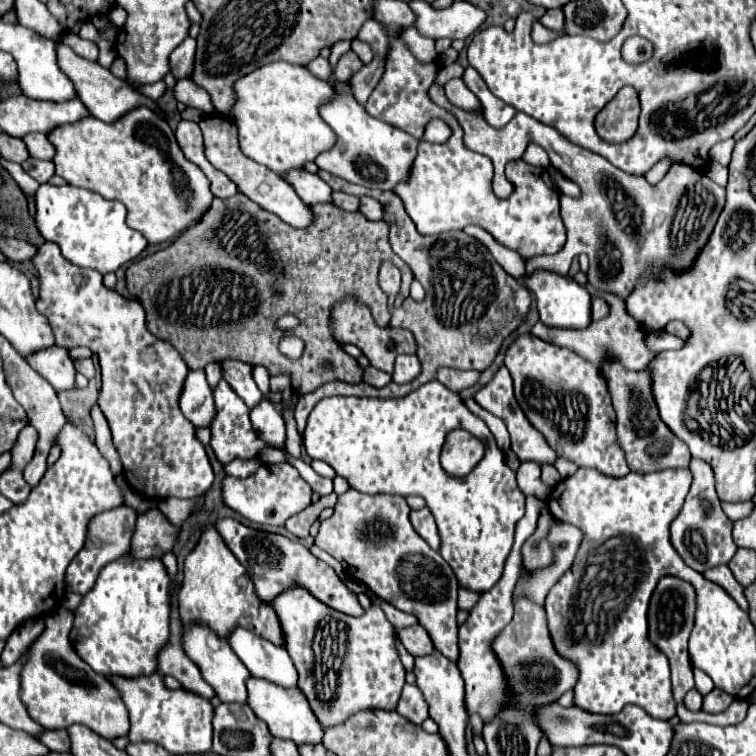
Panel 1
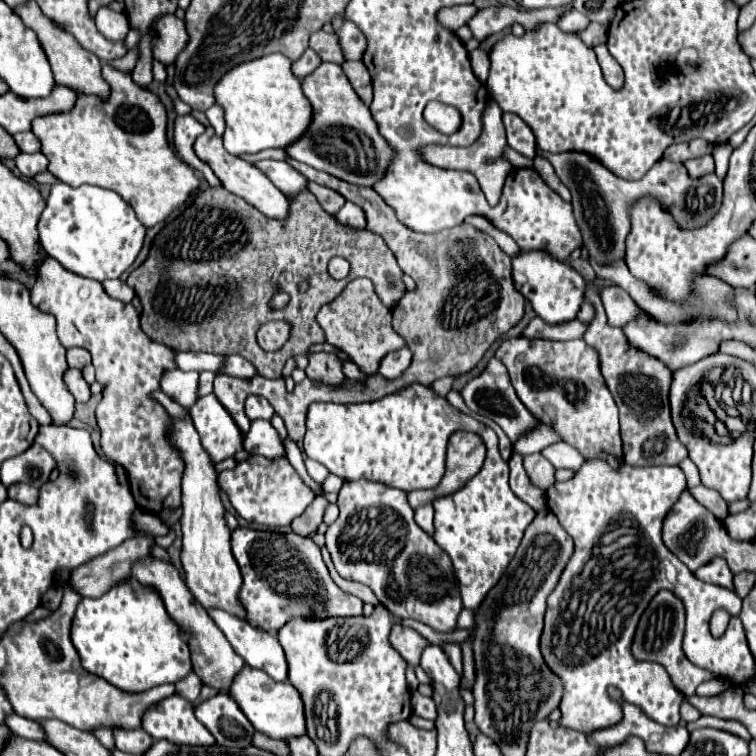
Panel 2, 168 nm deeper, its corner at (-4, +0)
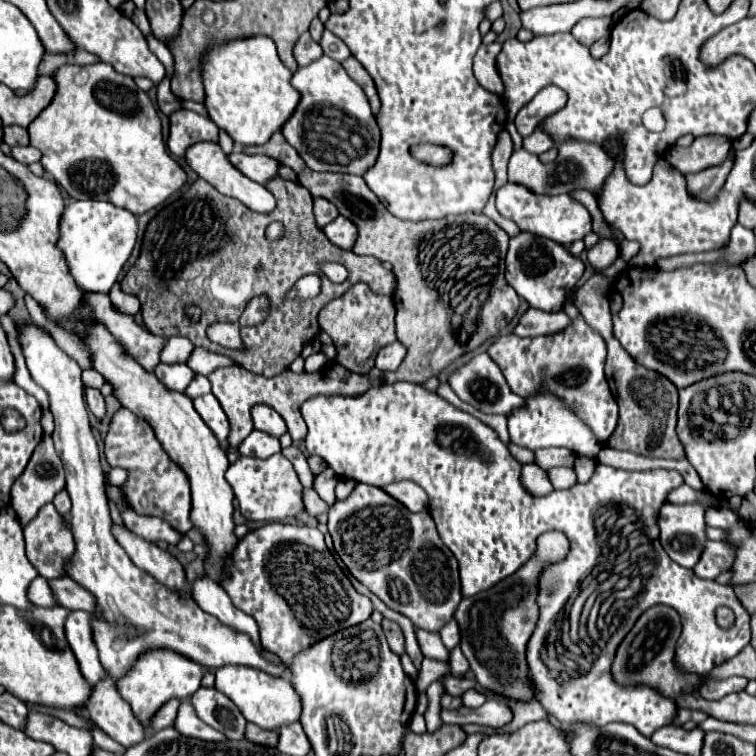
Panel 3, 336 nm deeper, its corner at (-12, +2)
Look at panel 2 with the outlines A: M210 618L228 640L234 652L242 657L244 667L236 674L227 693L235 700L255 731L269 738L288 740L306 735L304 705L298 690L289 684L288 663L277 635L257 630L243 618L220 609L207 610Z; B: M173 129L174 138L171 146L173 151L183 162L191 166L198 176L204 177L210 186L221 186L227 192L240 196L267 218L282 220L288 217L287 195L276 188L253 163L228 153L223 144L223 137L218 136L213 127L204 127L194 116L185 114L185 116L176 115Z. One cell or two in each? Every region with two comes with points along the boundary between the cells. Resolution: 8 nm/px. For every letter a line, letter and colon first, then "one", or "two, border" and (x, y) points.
A: two, border (245, 665), (262, 669), (277, 681), (286, 681)
B: two, border (206, 127), (193, 142), (193, 152), (211, 170), (221, 185)

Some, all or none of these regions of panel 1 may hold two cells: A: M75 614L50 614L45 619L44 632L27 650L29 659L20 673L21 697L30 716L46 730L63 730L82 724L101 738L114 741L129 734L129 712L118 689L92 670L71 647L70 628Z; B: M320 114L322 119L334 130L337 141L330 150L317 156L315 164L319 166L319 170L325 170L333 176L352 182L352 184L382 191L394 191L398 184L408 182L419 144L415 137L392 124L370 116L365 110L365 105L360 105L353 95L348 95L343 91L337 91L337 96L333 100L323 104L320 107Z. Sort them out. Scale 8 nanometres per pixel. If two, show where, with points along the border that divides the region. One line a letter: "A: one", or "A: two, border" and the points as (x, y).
A: one
B: one

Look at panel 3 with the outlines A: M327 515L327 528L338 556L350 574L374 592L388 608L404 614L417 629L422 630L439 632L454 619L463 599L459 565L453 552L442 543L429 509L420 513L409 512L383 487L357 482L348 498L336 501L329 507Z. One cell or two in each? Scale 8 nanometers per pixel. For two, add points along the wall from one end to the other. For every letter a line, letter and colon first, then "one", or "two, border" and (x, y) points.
A: one

